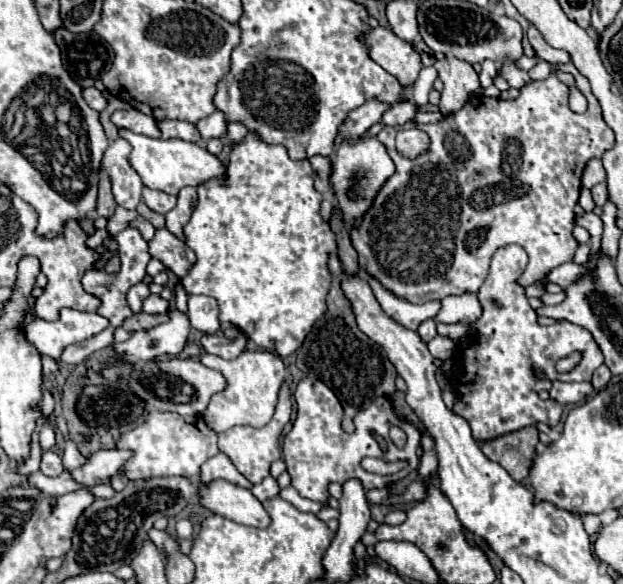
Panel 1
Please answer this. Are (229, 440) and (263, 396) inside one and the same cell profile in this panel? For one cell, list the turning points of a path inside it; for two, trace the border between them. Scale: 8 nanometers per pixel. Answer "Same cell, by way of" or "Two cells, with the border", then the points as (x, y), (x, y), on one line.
Two cells, with the border (217, 434), (223, 433), (236, 425), (250, 425), (250, 427), (255, 428), (265, 427), (274, 416), (281, 386), (288, 381)

